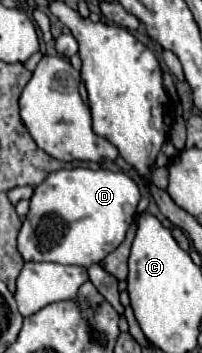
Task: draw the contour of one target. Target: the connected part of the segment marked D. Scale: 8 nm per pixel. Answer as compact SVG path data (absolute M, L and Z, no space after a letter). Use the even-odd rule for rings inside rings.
M84 167L54 171L34 187L30 211L18 233L18 253L24 261L52 261L88 269L124 241L138 201L138 185L122 171ZM48 219L56 219L56 223L48 223Z

